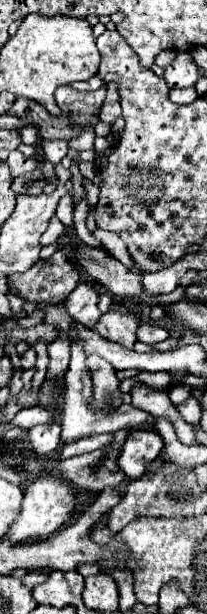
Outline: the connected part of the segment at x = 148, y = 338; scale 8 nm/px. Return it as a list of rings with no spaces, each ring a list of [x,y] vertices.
[[[146,322],[146,324],[140,324],[140,326],[138,326],[136,336],[138,336],[140,342],[144,342],[144,344],[148,344],[148,346],[154,346],[154,344],[166,340],[166,338],[168,338],[168,332],[166,332],[162,326],[154,326],[154,324],[148,324],[148,322]]]

